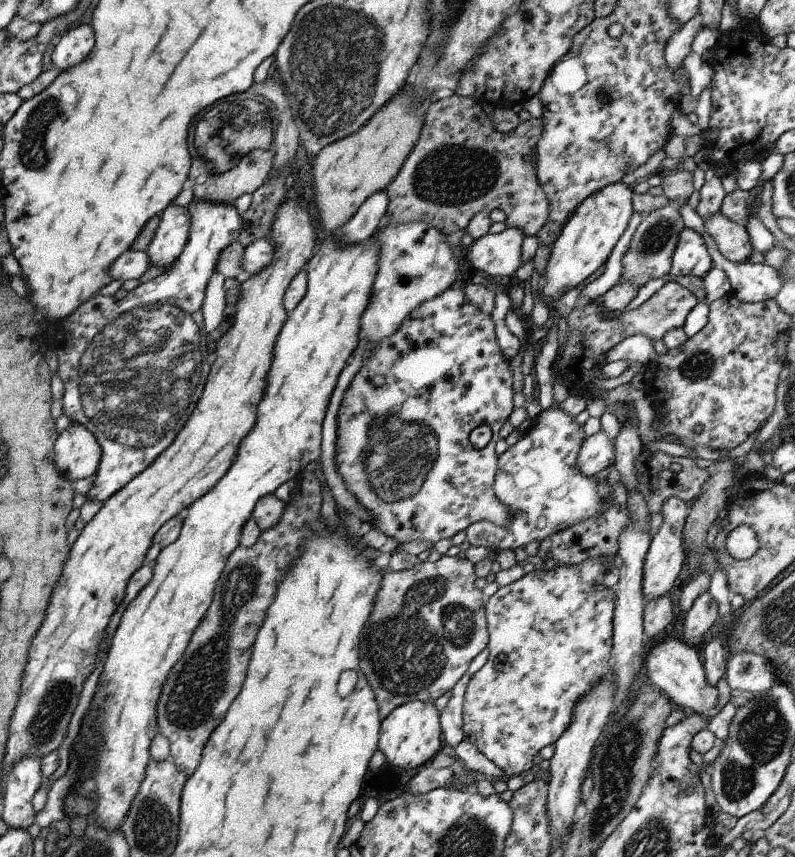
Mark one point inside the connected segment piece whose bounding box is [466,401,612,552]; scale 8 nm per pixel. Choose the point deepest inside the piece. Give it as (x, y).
(538, 479)

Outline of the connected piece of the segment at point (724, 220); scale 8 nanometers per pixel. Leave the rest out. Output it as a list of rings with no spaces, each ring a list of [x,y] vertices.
[[[721,211],[704,218],[705,237],[716,243],[722,256],[736,264],[748,263],[754,248],[745,226],[732,222]]]

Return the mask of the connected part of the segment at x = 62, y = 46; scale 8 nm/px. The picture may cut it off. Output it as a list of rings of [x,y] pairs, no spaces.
[[[89,25],[74,26],[49,50],[49,64],[65,71],[80,64],[94,48],[94,32]]]

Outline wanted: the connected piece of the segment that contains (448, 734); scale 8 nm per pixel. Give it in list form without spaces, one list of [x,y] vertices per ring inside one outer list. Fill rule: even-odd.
[[[466,672],[452,688],[452,696],[444,710],[441,711],[441,731],[450,749],[456,748],[465,739],[462,710],[466,686],[470,680],[472,676]]]

